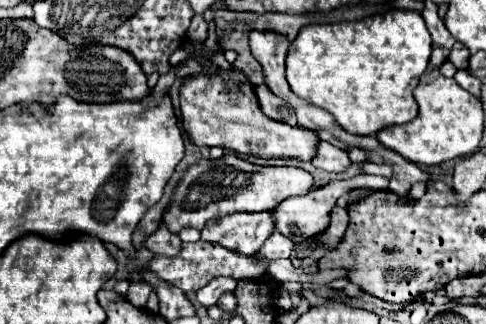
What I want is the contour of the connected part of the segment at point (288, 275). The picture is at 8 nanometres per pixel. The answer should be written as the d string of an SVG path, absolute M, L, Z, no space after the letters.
M276 259L276 261L268 263L268 273L270 273L276 281L280 281L280 283L286 283L286 281L306 283L306 277L308 277L308 273L304 273L302 269L292 267L290 259Z

